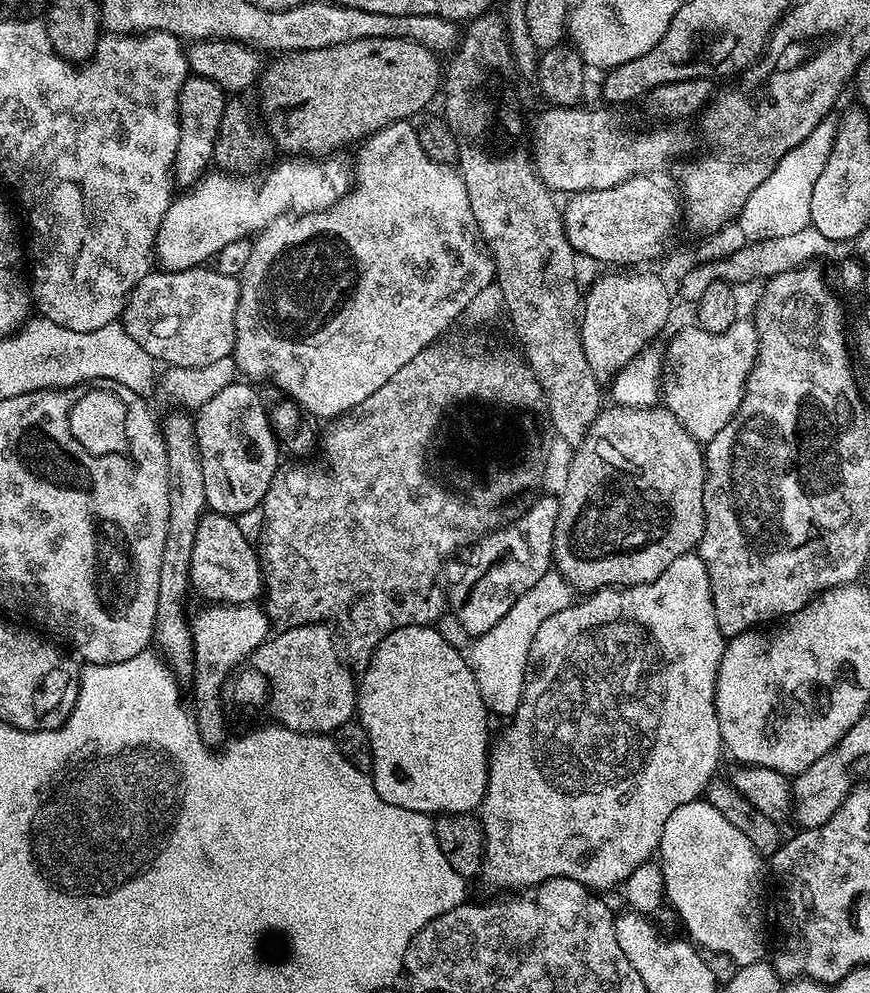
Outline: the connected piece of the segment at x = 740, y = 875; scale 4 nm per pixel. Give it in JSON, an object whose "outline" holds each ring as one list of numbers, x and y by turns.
{"outline":[[707,799,691,800,686,802,686,806,678,806,678,810,666,818,658,861,664,875,667,903,676,907,685,930,689,932,687,935,691,943,705,953,717,952,720,956,729,956,736,966,761,963,763,956,760,955,764,952,764,908,760,905,760,895,764,892,764,880,766,884,766,864,746,834,741,834,731,822,726,822,726,818,722,818,722,814,718,814,718,810,714,810]]}

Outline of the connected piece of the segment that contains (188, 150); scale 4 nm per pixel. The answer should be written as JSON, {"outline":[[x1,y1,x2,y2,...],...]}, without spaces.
{"outline":[[189,75,188,80,182,86,180,91,180,137,172,167,172,175,177,185,191,186,195,184,213,163,212,155,225,103,226,92,213,80,208,80,206,77]]}

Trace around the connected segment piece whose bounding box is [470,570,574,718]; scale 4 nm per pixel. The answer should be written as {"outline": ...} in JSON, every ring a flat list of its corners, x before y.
{"outline":[[549,570,506,610,506,615,489,632,475,637,470,644,470,663,472,673,478,682,482,702,493,717,510,718,518,710,524,693,524,675,528,669,530,642,538,628,554,614,566,610,574,603,574,589,564,581,564,577,555,570]]}

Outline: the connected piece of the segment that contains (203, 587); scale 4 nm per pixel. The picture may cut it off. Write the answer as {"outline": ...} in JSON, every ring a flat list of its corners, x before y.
{"outline":[[205,511,197,524,197,533,194,535,194,548,191,567,191,587,204,592,205,601,219,602,222,604,250,604,261,599,265,591,264,570,260,557,252,549,250,541,244,537,244,532,239,528,237,521,231,516,223,516,220,512]]}

